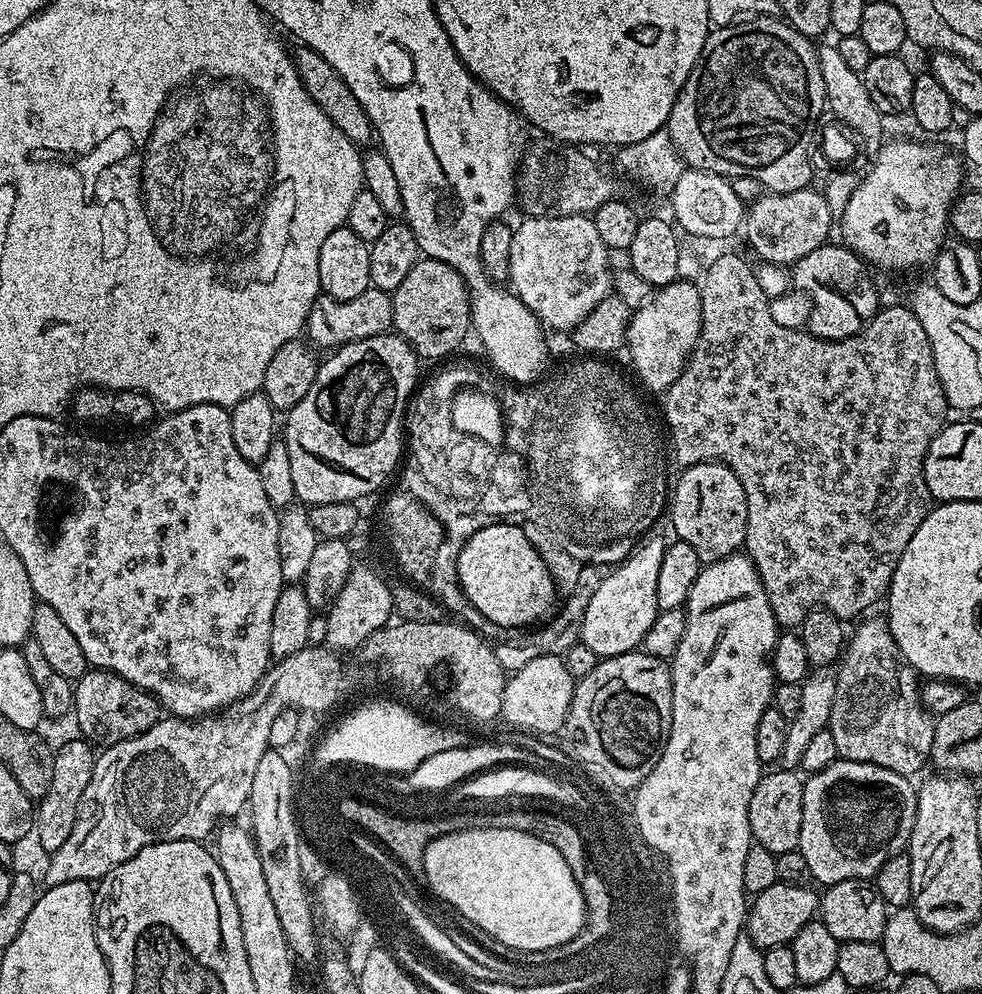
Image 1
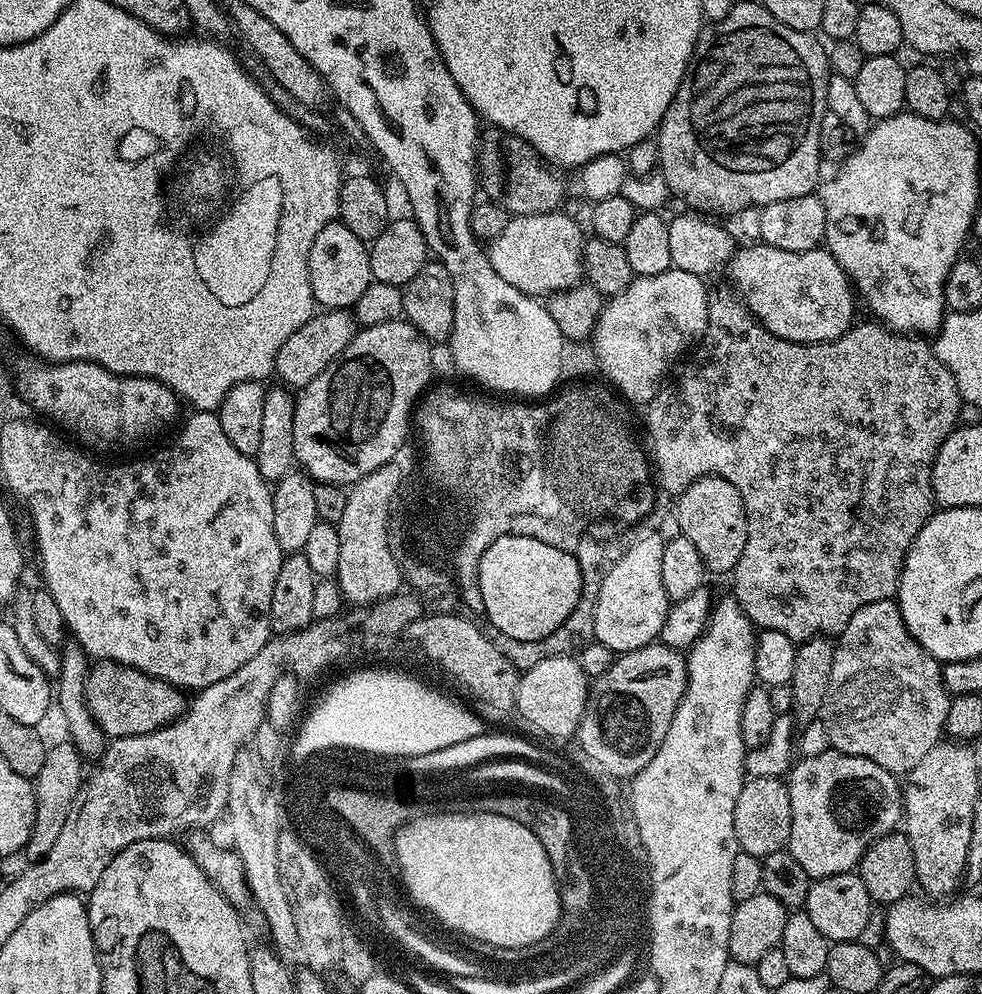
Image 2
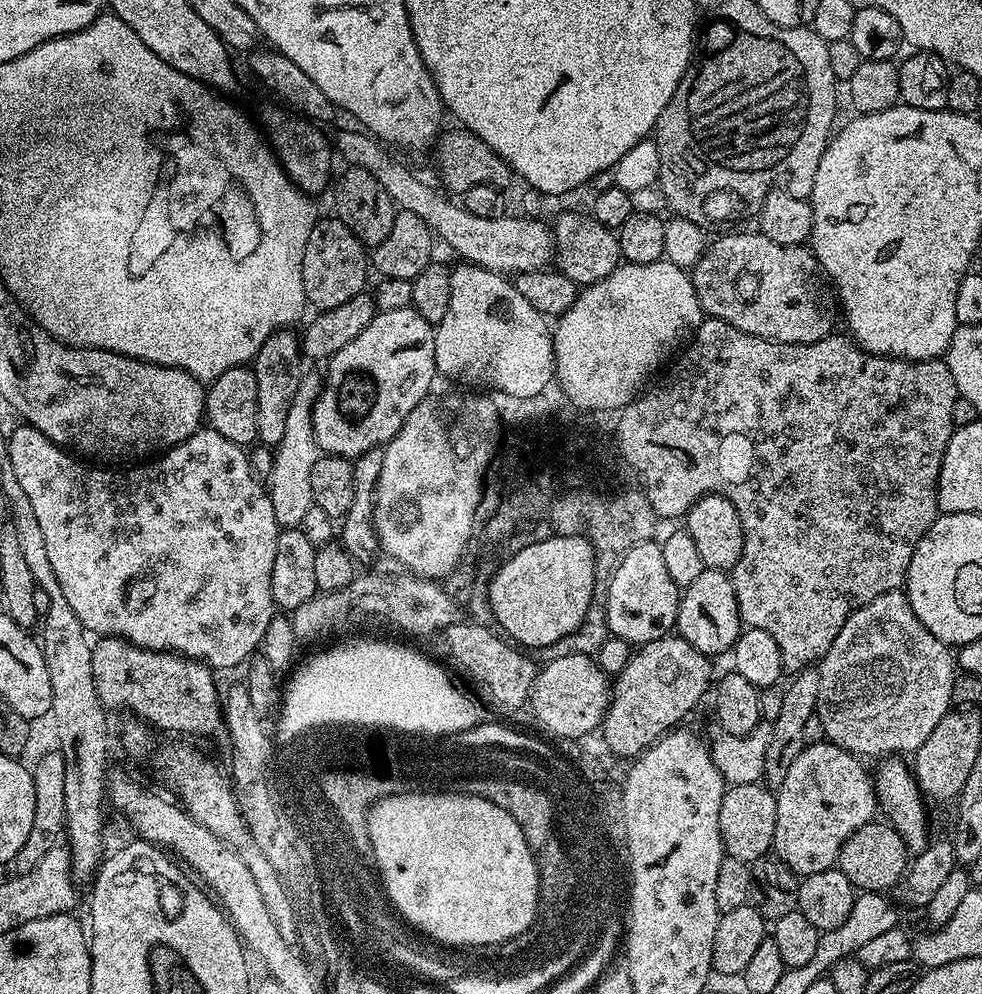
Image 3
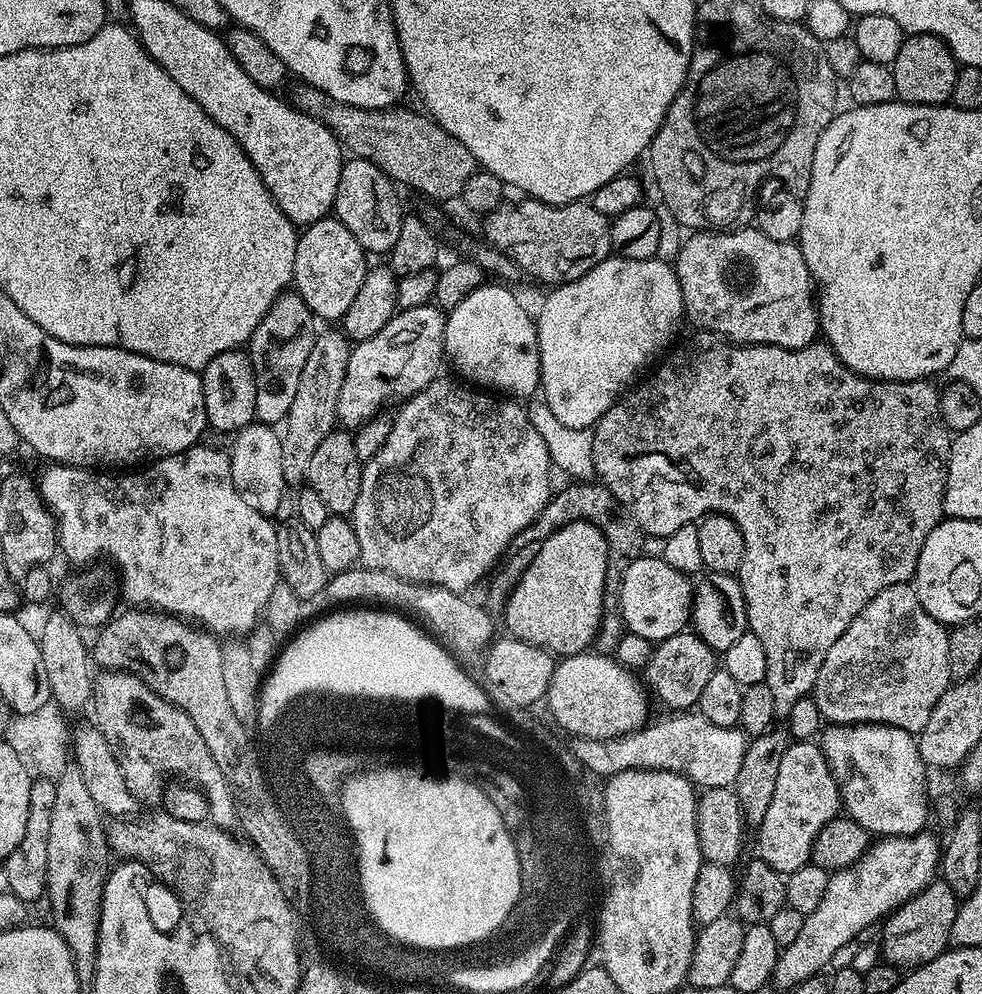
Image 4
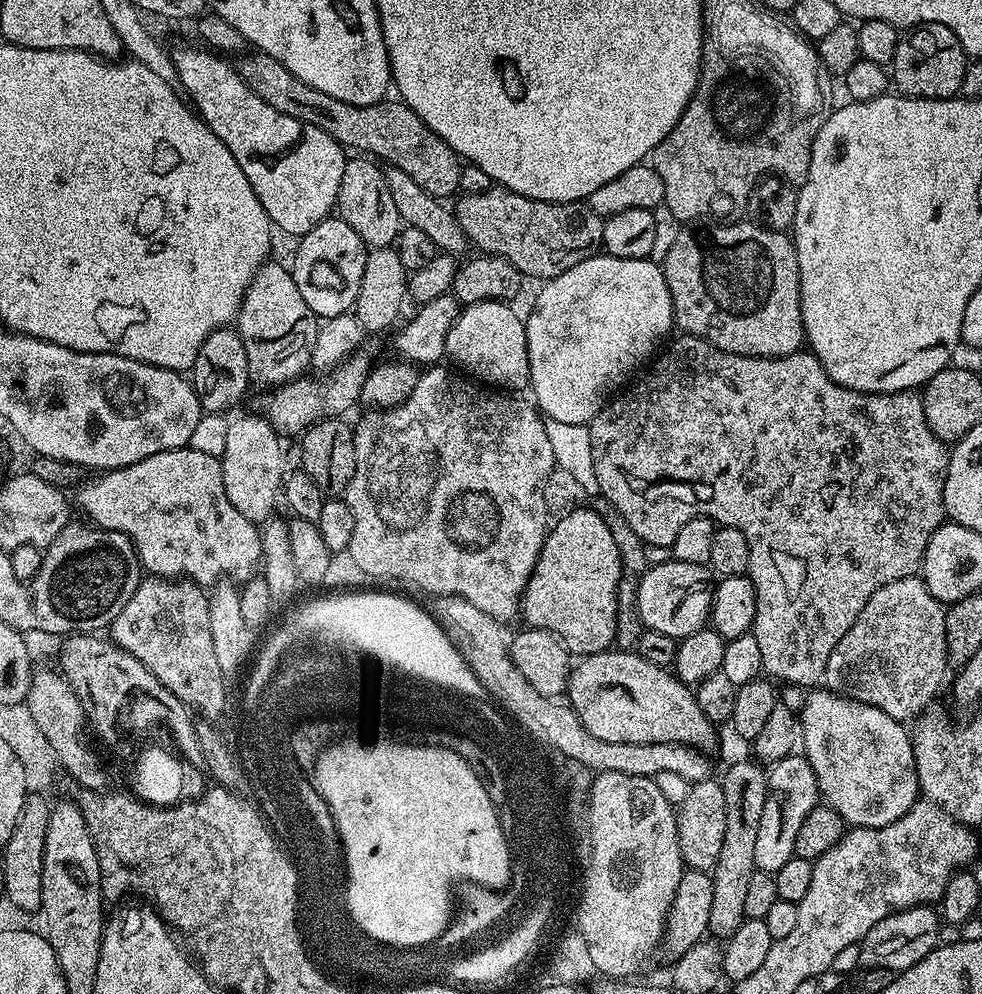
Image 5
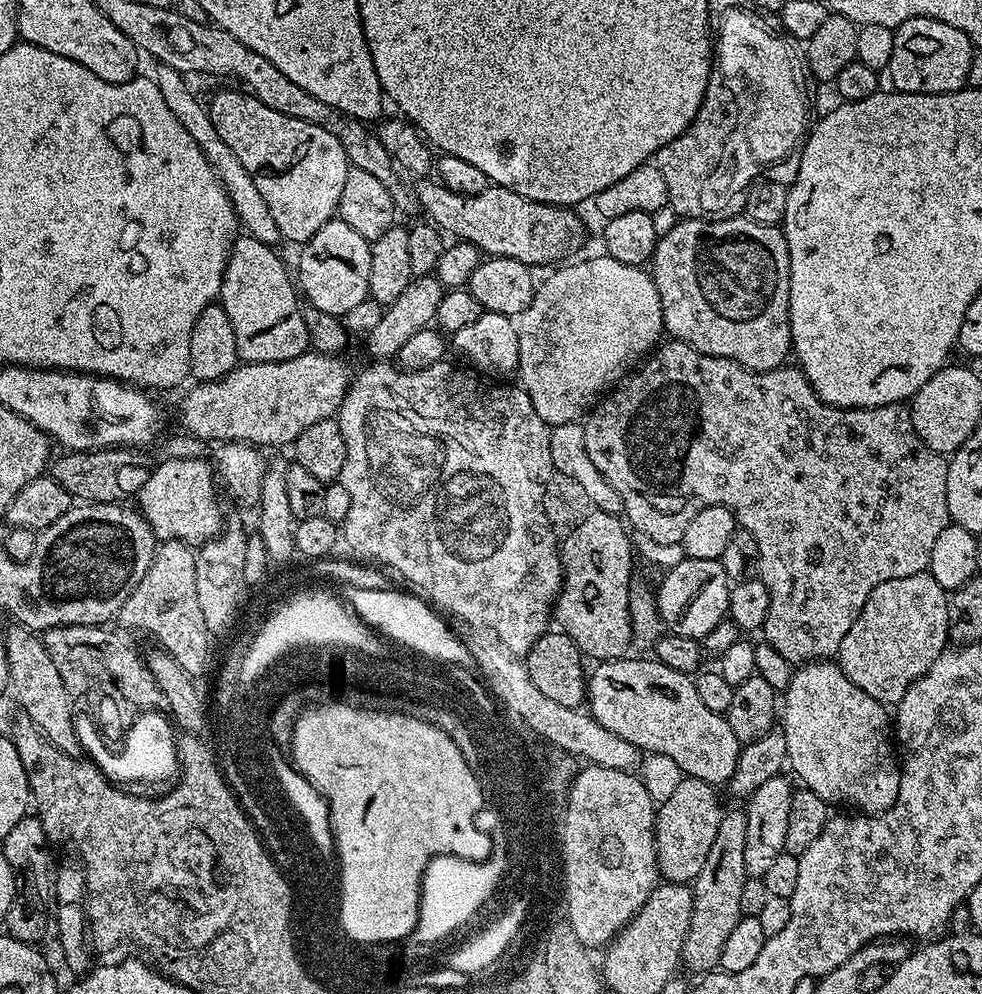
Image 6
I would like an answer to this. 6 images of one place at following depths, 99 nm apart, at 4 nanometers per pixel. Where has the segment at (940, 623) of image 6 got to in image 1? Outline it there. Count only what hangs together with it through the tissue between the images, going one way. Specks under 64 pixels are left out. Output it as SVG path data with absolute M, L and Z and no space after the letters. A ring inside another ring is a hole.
M861 619L855 625L856 633L853 636L851 633L842 653L842 659L839 661L834 706L830 710L830 722L826 731L834 734L834 746L839 759L870 762L874 766L894 770L894 774L912 778L915 777L915 772L923 770L924 764L926 768L932 759L934 718L924 709L924 703L920 700L921 681L915 670L900 655L898 646L888 629L887 619L868 619Z

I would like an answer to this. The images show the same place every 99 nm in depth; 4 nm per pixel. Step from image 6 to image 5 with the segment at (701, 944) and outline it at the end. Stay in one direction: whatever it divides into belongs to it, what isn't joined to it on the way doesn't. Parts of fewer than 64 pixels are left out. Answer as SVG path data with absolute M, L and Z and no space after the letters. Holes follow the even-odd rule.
M752 758L747 759L734 761L722 777L726 794L726 835L722 838L722 851L718 853L718 862L710 869L714 902L710 905L708 931L716 938L732 936L734 930L738 930L738 926L745 920L743 911L746 890L751 876L758 871L754 862L754 845L758 838L762 806L766 804L768 774L763 763Z

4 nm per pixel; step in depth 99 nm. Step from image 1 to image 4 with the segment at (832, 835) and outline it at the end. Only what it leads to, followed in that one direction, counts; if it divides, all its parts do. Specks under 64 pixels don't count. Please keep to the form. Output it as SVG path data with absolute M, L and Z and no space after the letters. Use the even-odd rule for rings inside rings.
M797 740L789 743L786 754L782 754L782 762L778 762L778 783L774 786L774 798L770 798L770 807L766 810L766 818L762 818L758 829L760 835L759 859L764 860L778 873L787 874L810 863L812 843L816 835L826 826L826 822L841 815L842 801L840 787L836 785L834 774L826 762L819 743L812 740Z

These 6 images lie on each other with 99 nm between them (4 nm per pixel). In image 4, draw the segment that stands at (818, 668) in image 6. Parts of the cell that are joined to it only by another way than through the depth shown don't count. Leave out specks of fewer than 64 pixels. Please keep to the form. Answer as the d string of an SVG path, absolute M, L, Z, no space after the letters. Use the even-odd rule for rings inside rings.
M858 724L855 726L828 726L821 731L818 737L820 749L824 752L826 762L830 766L830 770L836 779L836 785L840 787L840 799L842 801L843 811L854 822L858 822L858 826L862 826L873 837L883 838L886 836L914 836L918 832L925 831L926 822L930 820L930 803L926 792L926 765L922 754L920 753L920 745L917 737L911 732L906 732L901 728L894 728L889 724Z

